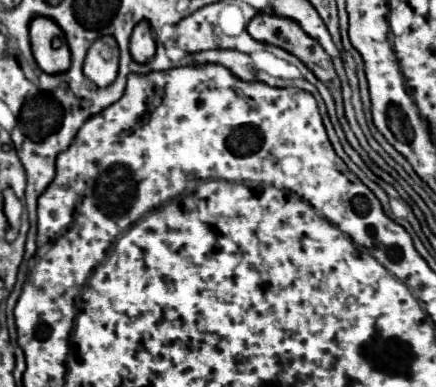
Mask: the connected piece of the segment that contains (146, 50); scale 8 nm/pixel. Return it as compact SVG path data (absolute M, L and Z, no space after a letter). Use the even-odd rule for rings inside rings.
M141 21L131 35L129 51L135 63L147 63L155 55L155 39L151 35L151 29L145 21Z

